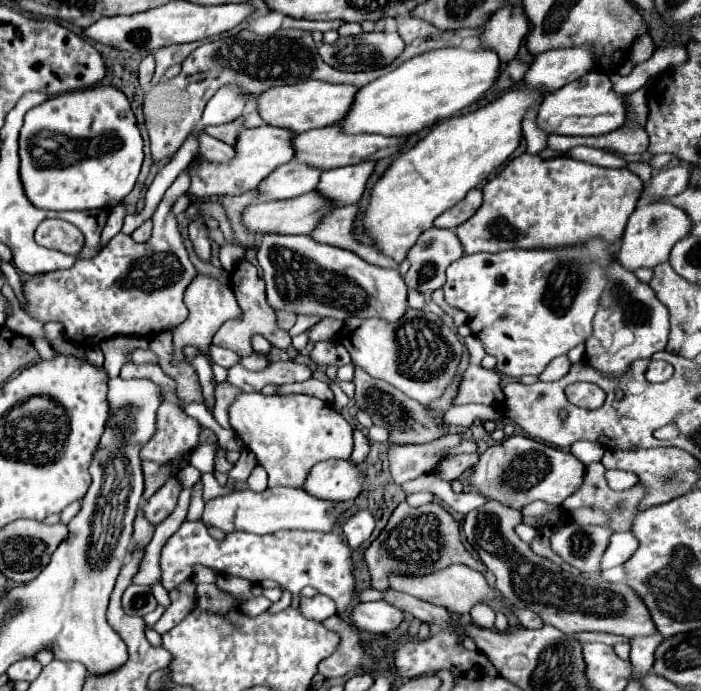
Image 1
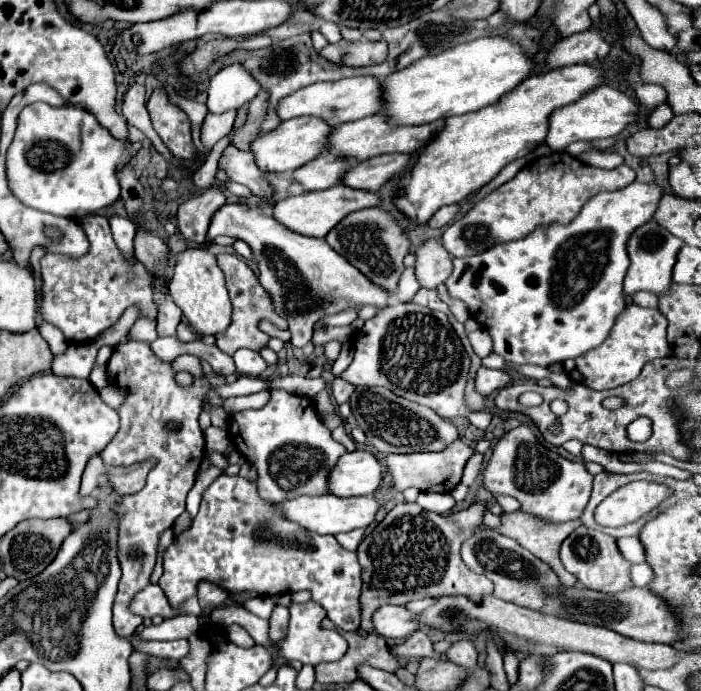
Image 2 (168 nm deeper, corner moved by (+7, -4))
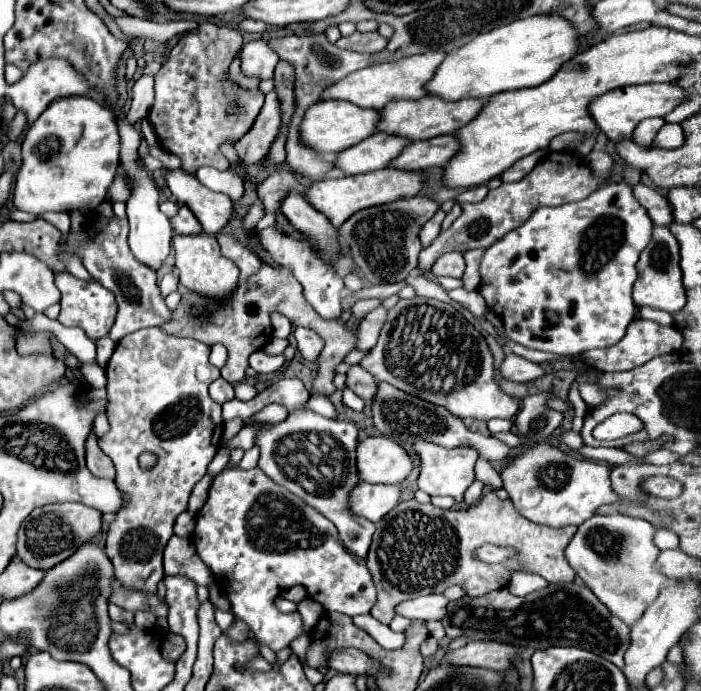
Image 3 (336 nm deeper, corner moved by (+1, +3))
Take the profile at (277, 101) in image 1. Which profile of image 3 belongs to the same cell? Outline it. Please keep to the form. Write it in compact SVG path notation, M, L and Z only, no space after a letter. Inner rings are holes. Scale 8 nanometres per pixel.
M431 51L431 53L411 55L411 57L393 61L393 63L365 67L361 71L347 75L345 79L333 83L331 89L325 89L323 99L345 99L359 107L373 107L373 109L383 109L383 105L387 105L389 101L421 99L427 95L425 85L427 85L427 81L431 81L431 77L435 75L435 69L443 63L445 55L447 53L443 53L443 51Z

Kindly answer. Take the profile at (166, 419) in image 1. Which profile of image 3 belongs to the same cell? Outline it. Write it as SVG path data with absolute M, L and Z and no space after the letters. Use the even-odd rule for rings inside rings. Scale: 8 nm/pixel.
M159 327L139 329L117 343L109 359L107 373L107 419L109 431L99 439L101 451L115 465L115 483L131 499L115 521L109 525L105 553L113 563L115 577L129 589L157 593L157 583L163 579L163 549L173 535L173 523L187 509L189 495L195 483L207 473L207 465L215 457L223 437L221 405L215 403L207 387L219 377L219 369L209 363L209 347L195 339L181 339L163 333ZM149 451L157 457L155 467L141 469L139 455Z

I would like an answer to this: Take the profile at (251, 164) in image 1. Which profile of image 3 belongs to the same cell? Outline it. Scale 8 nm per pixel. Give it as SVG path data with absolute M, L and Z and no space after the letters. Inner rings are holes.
M321 101L309 107L305 113L303 125L301 125L301 141L319 153L339 153L343 149L349 149L351 145L371 137L377 131L377 125L381 121L379 109L361 109L357 105L351 105L349 101Z

